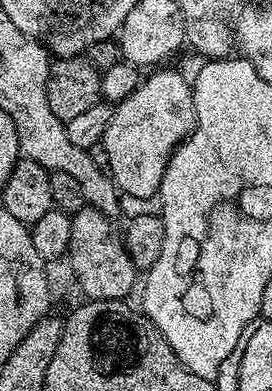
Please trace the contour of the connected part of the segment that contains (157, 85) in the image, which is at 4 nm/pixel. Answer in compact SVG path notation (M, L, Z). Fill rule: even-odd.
M163 67L149 73L126 98L116 104L102 143L108 152L107 169L123 195L148 198L161 191L167 162L194 128L194 90L180 71Z

